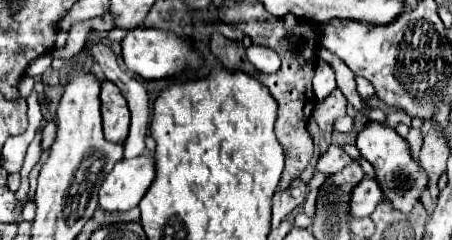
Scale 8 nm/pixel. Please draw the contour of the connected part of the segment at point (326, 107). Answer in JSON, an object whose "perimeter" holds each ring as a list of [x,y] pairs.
{"perimeter":[[[334,89],[326,99],[322,101],[316,101],[316,107],[314,107],[314,121],[318,123],[320,131],[324,133],[332,133],[332,123],[334,119],[346,115],[346,97],[342,95],[340,89]]]}

